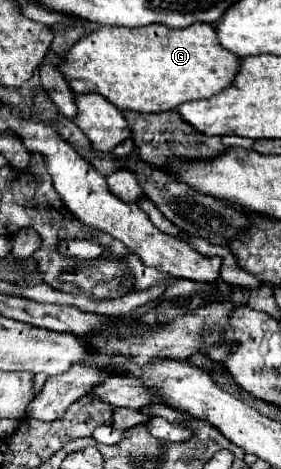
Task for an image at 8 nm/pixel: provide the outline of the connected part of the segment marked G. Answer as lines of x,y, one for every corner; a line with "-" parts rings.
150,24
144,28
100,26
96,32
84,36
80,44
68,52
60,64
70,88
80,94
96,92
110,100
118,110
134,112
164,112
192,100
212,98
220,94
240,72
240,58
220,46
212,24
192,24
188,28
168,28
162,24

